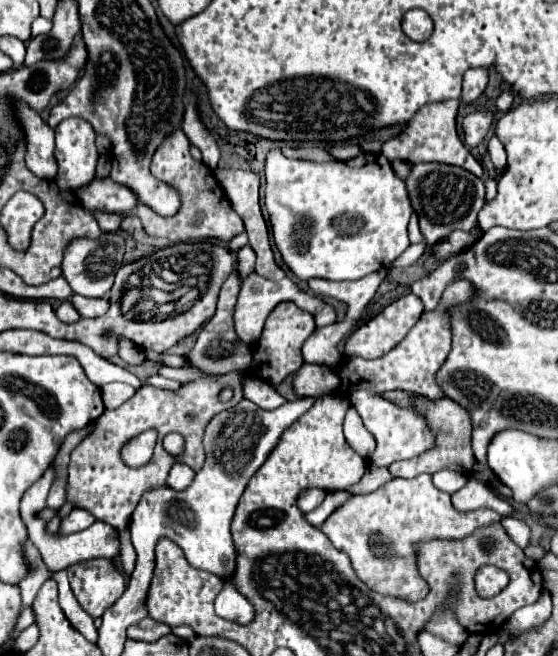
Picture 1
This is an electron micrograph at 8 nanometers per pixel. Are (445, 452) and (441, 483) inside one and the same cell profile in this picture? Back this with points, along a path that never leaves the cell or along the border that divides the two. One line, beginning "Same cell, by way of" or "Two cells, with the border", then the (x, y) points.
Two cells, with the border (431, 475), (435, 474), (436, 472), (439, 472), (440, 470), (453, 470), (454, 472), (459, 472), (460, 474), (464, 474), (464, 476), (469, 477)

